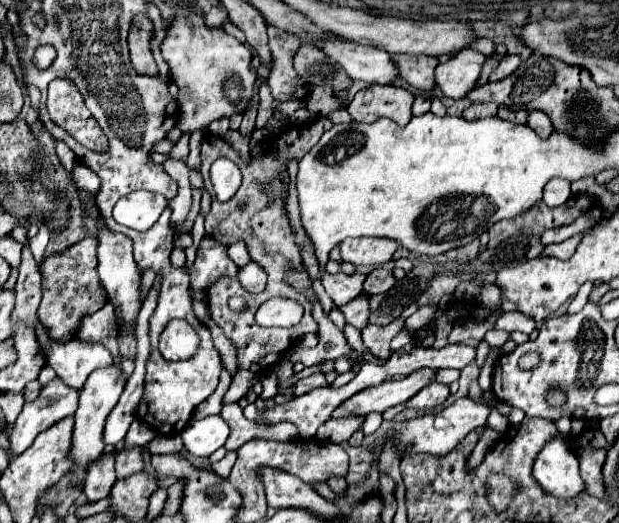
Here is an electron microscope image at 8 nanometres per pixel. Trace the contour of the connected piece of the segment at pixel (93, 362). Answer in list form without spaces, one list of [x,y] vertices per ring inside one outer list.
[[[42,323],[36,325],[36,333],[48,357],[48,365],[52,365],[52,369],[74,389],[82,389],[84,381],[94,369],[112,363],[110,351],[102,344],[81,342],[79,339],[54,341]]]

